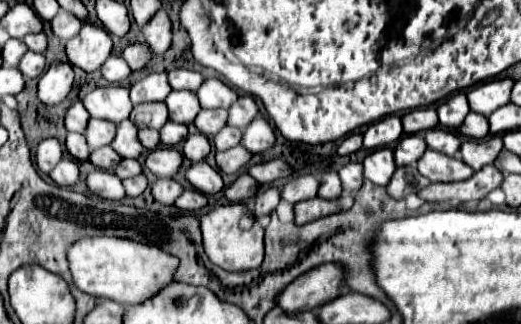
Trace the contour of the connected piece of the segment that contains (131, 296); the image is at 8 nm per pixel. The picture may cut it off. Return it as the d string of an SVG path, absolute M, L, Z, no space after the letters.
M83 237L69 247L67 263L77 289L89 295L113 299L121 305L143 303L165 283L171 283L173 271L177 269L177 259L159 247L119 237Z

